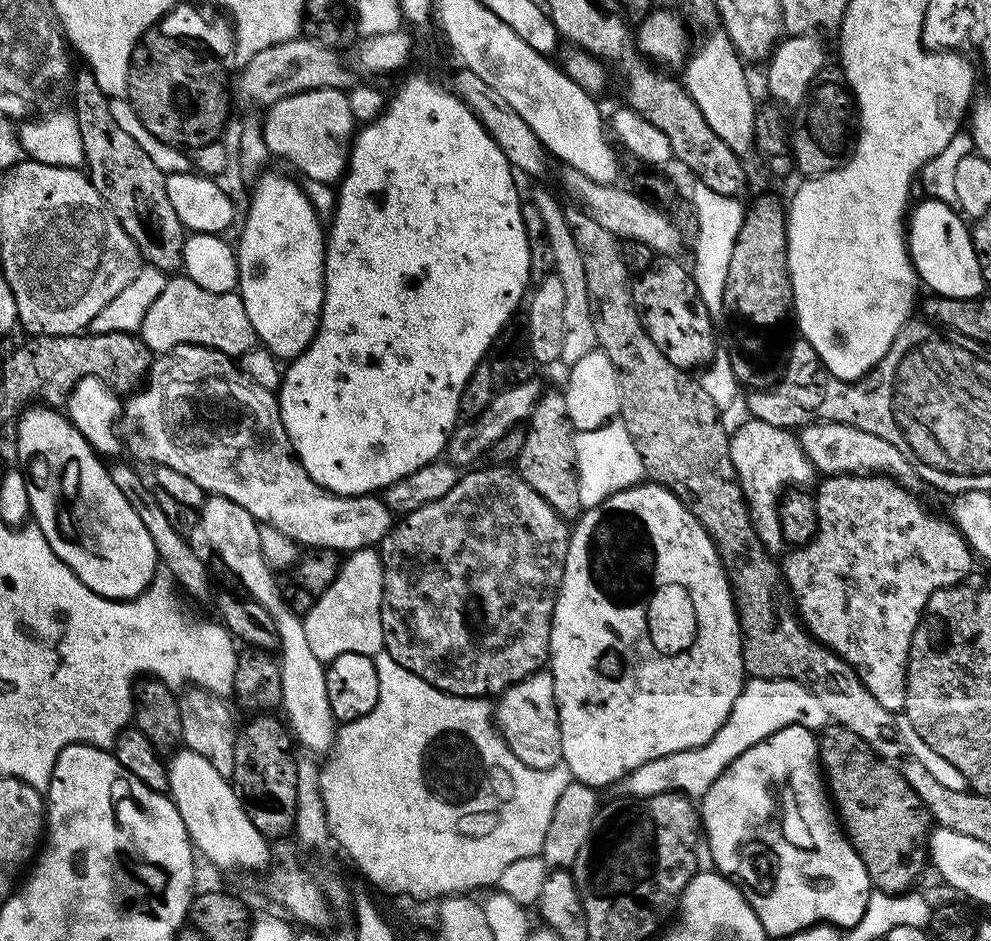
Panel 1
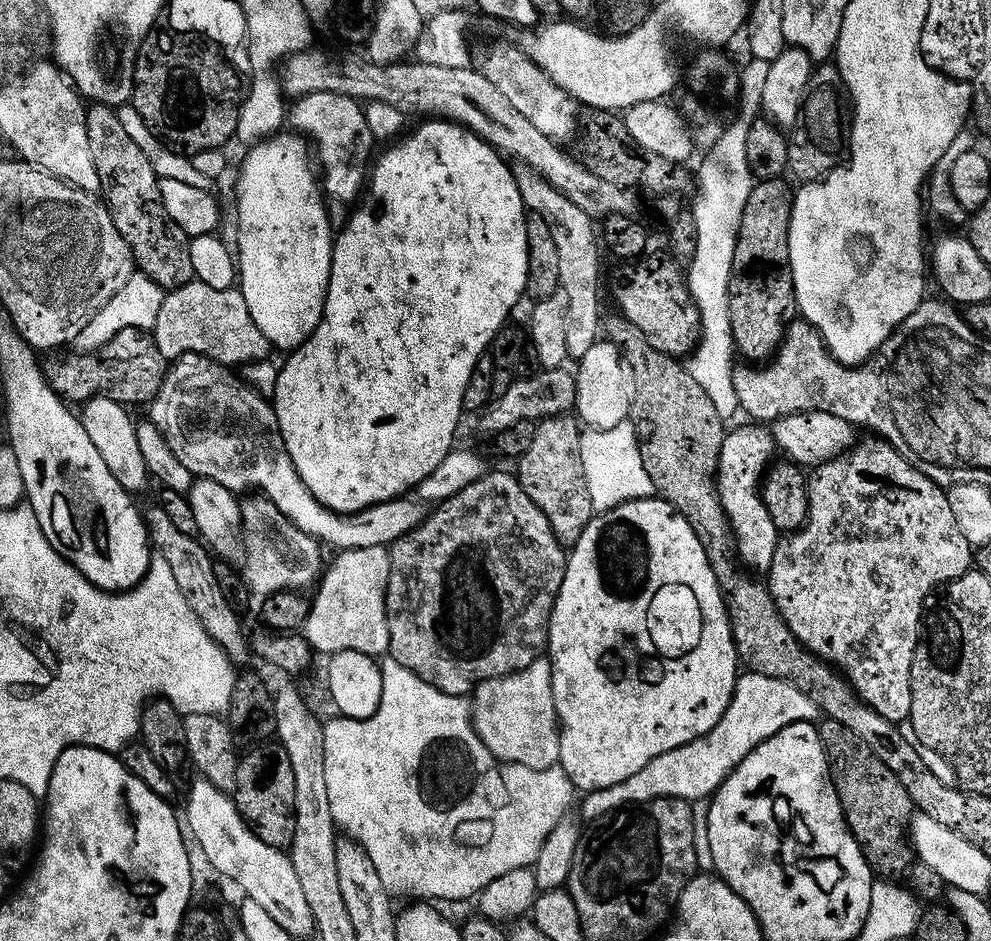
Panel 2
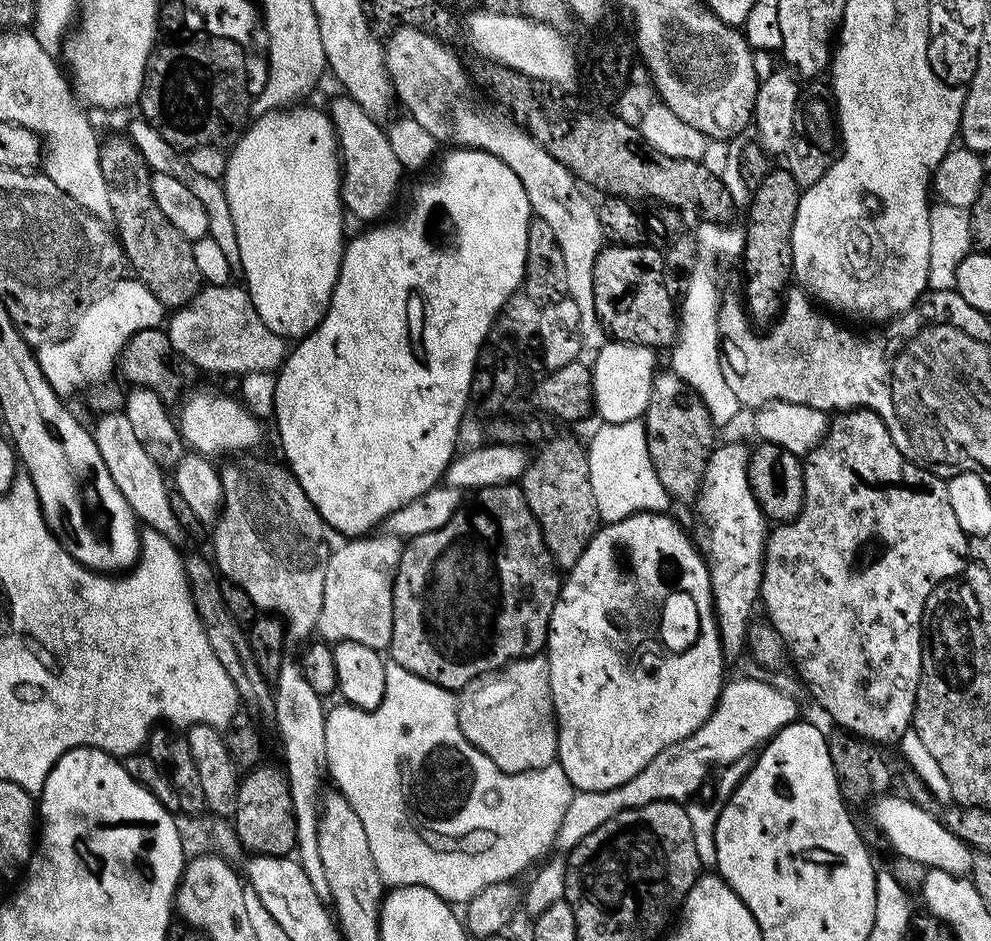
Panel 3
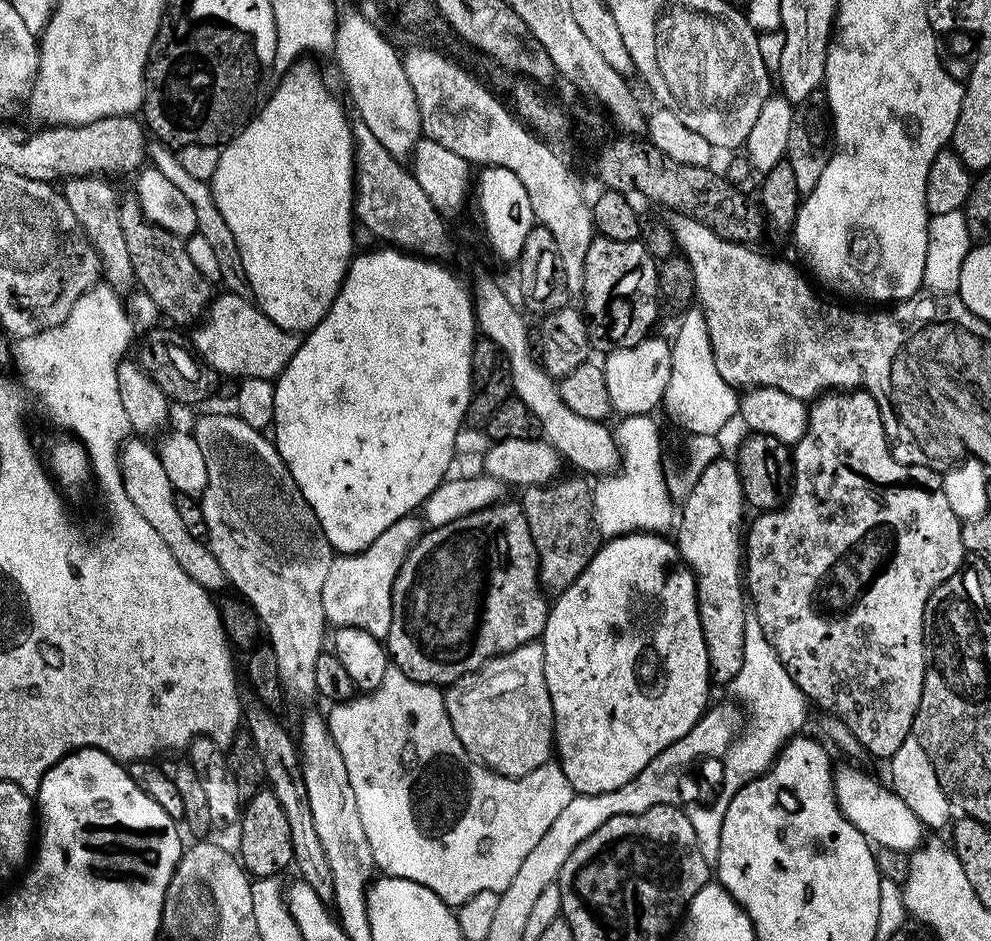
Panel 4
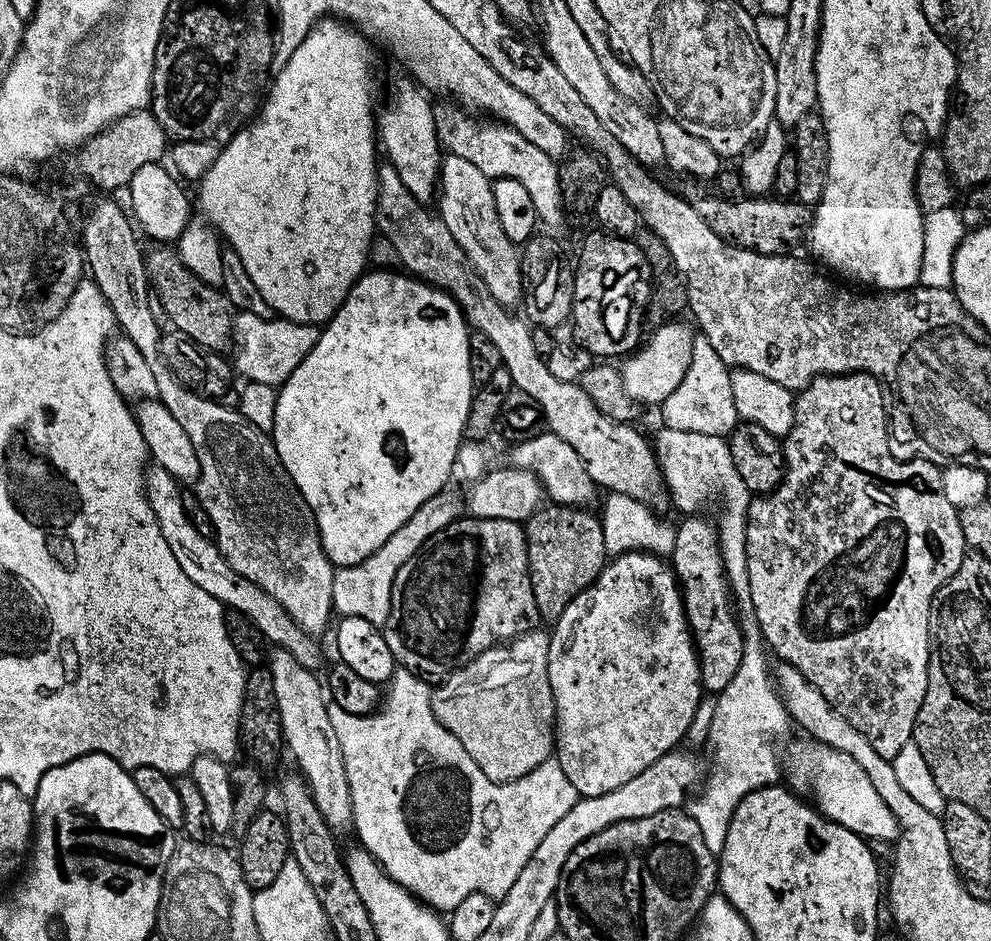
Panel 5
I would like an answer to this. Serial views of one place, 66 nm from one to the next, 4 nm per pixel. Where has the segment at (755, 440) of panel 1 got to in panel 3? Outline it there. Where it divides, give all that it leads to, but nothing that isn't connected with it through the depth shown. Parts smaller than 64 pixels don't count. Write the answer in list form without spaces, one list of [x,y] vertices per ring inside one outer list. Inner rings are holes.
[[[717,443],[708,455],[706,470],[702,474],[700,491],[696,494],[694,507],[700,515],[700,524],[704,527],[704,537],[698,540],[702,549],[704,563],[708,566],[708,577],[712,587],[712,609],[716,612],[716,625],[720,631],[720,644],[724,647],[725,657],[745,655],[750,631],[752,607],[757,607],[760,599],[760,583],[764,569],[764,541],[770,531],[766,517],[751,492],[747,480],[749,449],[740,444]]]

